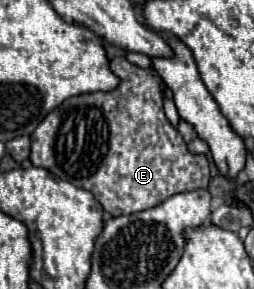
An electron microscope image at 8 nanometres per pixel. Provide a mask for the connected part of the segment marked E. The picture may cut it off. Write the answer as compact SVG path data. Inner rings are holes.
M124 57L112 59L110 69L120 79L116 89L70 97L42 119L32 133L32 165L44 167L56 177L94 193L102 207L114 217L156 207L182 191L206 189L210 181L208 157L190 153L182 135L166 119L162 109L162 91L166 85L160 75L154 69L136 67Z

